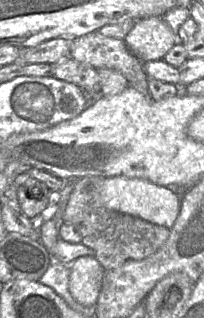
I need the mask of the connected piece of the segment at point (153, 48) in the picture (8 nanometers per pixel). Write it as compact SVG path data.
M163 17L138 20L124 41L129 50L144 63L164 59L179 42Z

